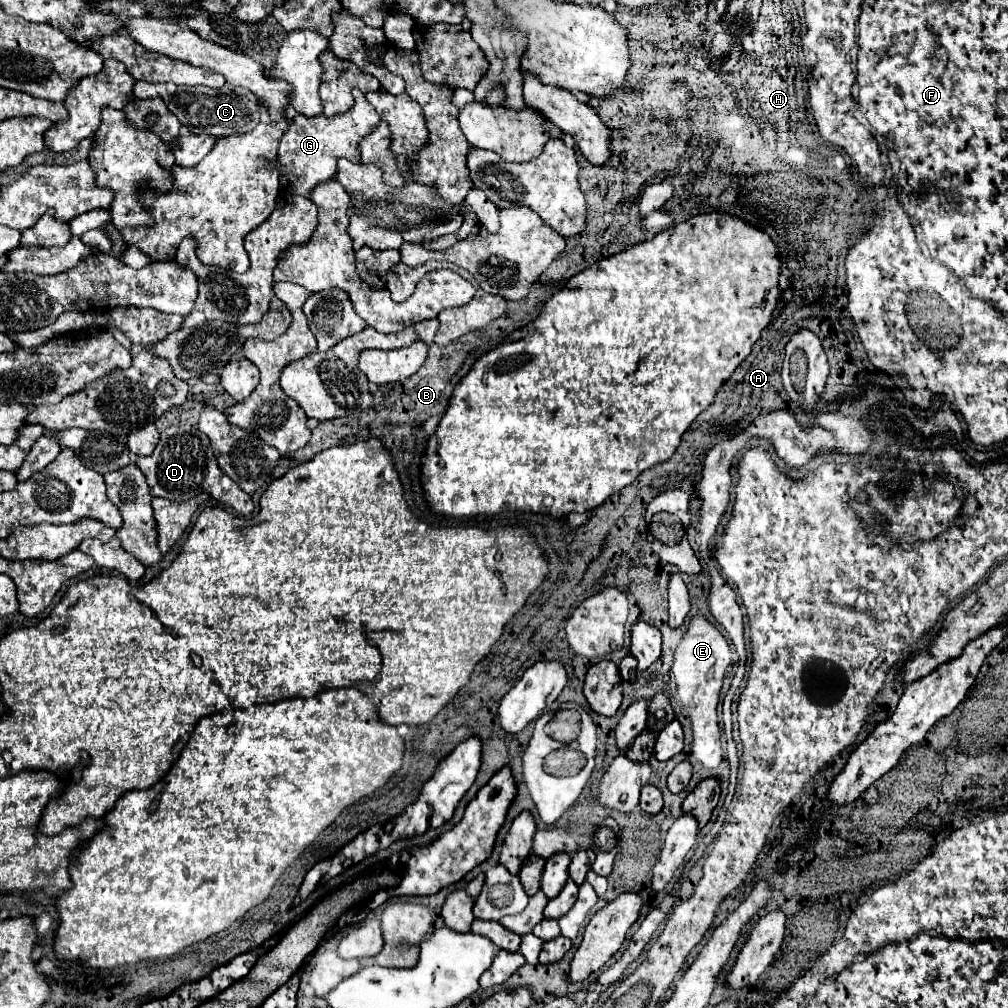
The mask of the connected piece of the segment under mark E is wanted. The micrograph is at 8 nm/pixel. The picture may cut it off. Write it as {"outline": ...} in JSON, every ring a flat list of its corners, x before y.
{"outline":[[701,614,693,616,683,640,675,650,673,662,673,676,677,682,677,694,683,702,685,712,691,718,693,726,693,756,709,770,715,770,723,756,721,756,721,730,717,720,717,704,719,704,719,690,723,684,723,676,727,666,731,664,731,652,725,636]]}

